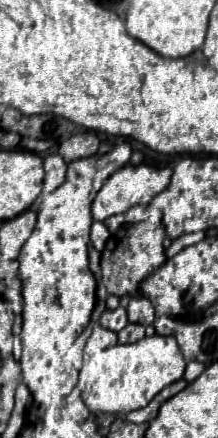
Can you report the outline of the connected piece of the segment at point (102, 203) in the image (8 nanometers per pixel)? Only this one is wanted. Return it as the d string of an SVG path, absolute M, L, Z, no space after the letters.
M139 164L139 166L125 166L121 170L117 170L105 184L103 188L97 192L93 204L91 204L91 214L93 220L105 222L109 216L115 214L123 214L127 212L131 206L135 204L149 204L153 196L157 196L159 192L165 190L165 186L169 184L169 176L171 176L171 168L153 168L147 164Z

